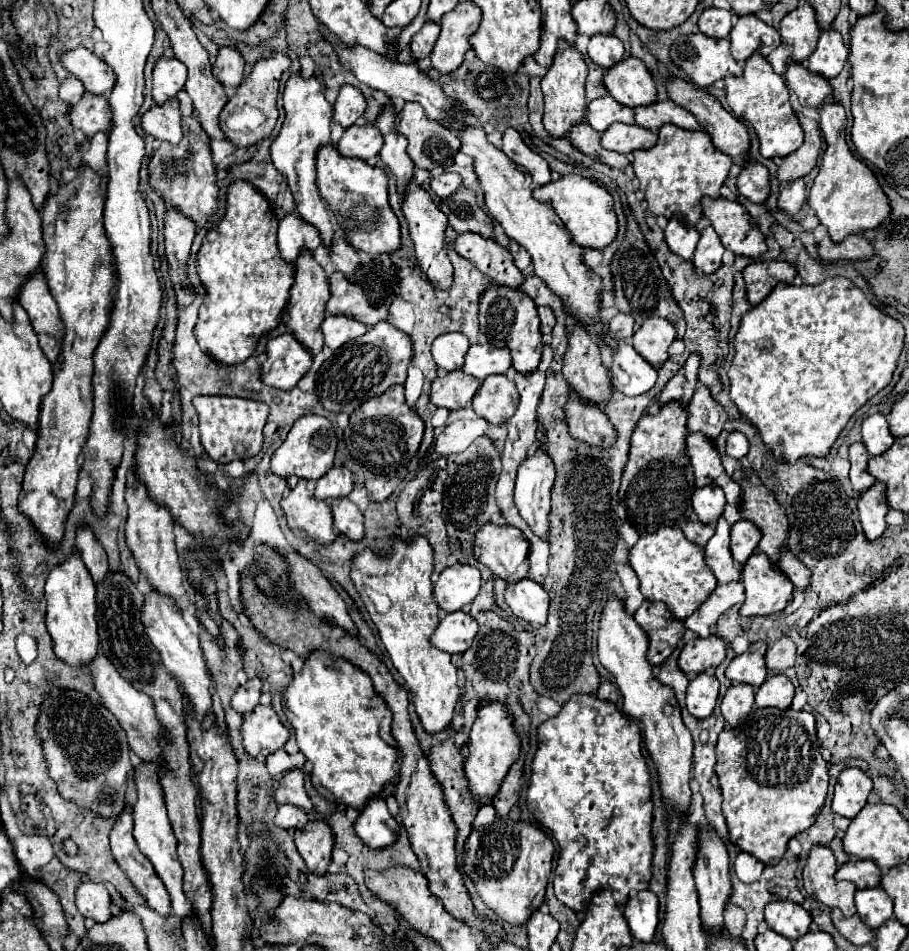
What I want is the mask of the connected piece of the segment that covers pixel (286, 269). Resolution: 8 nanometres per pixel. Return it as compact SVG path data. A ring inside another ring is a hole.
M237 180L229 186L225 216L201 244L197 270L207 294L199 308L195 338L201 350L217 362L243 364L255 352L259 338L283 320L295 266L285 262L277 250L277 224L271 202L253 184Z

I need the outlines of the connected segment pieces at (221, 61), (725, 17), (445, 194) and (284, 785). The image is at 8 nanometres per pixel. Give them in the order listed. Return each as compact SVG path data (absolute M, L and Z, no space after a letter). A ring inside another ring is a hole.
M221 48L215 66L213 66L213 76L225 86L225 88L237 88L241 84L245 70L245 62L239 56L235 48Z
M707 8L699 18L699 30L711 38L727 38L731 32L731 12Z
M451 172L451 174L437 174L431 178L431 188L439 198L449 198L449 194L453 194L455 190L459 190L461 186L461 176Z
M299 768L289 770L275 786L275 800L277 804L293 804L301 806L305 812L313 810L313 804L303 788L303 772Z

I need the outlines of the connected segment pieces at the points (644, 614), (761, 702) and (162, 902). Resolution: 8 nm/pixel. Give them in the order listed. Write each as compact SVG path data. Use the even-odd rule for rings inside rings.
M643 602L643 606L635 612L633 618L647 632L649 664L651 666L663 664L685 632L683 622L673 618L667 606L661 602Z
M777 674L777 676L769 676L755 692L755 706L757 708L767 708L767 706L775 706L775 708L791 708L791 700L793 700L793 684L787 676Z
M131 808L123 810L123 814L117 818L115 822L115 828L111 830L111 852L113 852L113 858L115 862L119 864L119 868L127 874L127 878L133 882L133 886L139 890L139 896L143 898L145 906L151 908L153 912L157 912L159 916L167 918L169 916L169 910L171 910L171 902L169 902L169 894L163 886L163 882L159 880L159 876L155 874L149 858L145 858L139 848L137 848L137 842L133 838L133 818L131 818Z

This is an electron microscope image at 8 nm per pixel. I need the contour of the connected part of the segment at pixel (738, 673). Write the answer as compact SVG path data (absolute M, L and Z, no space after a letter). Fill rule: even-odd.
M765 642L751 644L747 652L743 652L743 654L739 654L739 656L733 658L733 662L729 664L729 668L725 670L725 676L731 682L759 686L765 680L765 676L767 676L765 650L767 650Z

